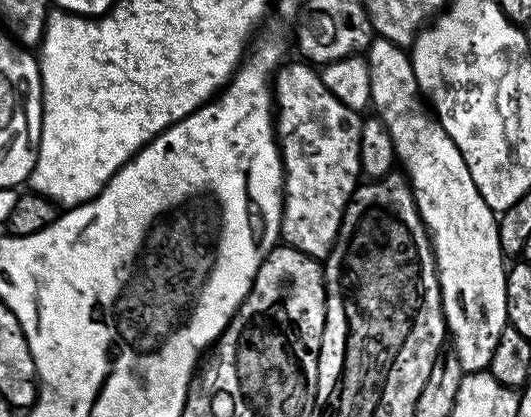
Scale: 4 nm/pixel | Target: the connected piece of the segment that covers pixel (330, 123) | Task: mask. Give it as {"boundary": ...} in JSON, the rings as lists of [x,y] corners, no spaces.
{"boundary":[[[284,63],[273,76],[274,103],[293,108],[285,126],[277,126],[285,169],[281,236],[293,248],[326,258],[339,236],[343,212],[361,180],[359,147],[364,117],[333,98],[322,75],[310,63],[302,63]]]}

